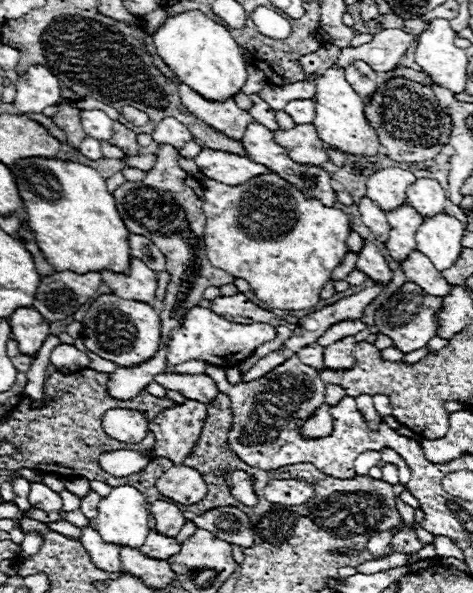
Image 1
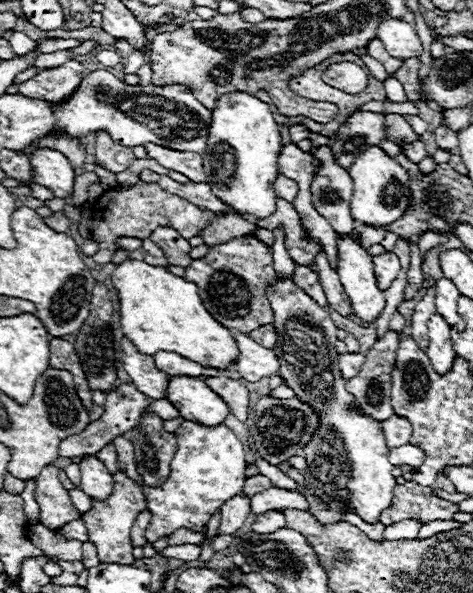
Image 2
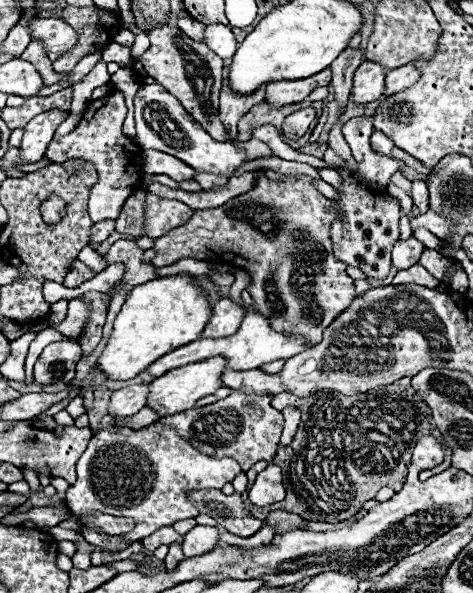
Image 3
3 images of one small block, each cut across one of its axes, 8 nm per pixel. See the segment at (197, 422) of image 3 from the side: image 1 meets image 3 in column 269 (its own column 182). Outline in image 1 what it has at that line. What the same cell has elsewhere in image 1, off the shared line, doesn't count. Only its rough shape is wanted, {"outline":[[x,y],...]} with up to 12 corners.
{"outline":[[178,392],[154,418],[154,458],[180,464],[200,440],[208,408]]}

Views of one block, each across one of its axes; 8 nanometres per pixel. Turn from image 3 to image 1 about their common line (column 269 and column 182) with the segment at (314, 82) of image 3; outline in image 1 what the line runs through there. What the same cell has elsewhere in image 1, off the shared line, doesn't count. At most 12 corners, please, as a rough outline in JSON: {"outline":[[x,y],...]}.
{"outline":[[180,84],[198,120],[242,142],[254,120],[234,100],[210,102]]}

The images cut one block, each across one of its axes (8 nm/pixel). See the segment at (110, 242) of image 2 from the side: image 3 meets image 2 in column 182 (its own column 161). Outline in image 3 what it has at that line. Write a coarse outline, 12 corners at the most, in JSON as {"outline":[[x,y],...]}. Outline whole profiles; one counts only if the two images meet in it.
{"outline":[[146,196],[146,236],[186,224],[192,210],[178,200]]}

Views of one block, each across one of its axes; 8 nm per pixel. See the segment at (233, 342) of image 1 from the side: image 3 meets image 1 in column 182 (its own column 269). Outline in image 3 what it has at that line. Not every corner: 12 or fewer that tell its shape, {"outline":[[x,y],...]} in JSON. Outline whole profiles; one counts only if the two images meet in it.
{"outline":[[248,306],[236,334],[202,338],[148,368],[172,368],[226,356],[230,370],[254,370],[300,354],[302,336],[272,330]]}

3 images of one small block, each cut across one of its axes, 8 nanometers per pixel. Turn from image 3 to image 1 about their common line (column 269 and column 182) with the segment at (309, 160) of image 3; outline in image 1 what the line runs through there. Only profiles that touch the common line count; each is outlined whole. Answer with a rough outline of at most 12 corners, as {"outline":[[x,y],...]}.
{"outline":[[164,118],[152,140],[180,150],[192,140],[190,130],[176,118]]}

